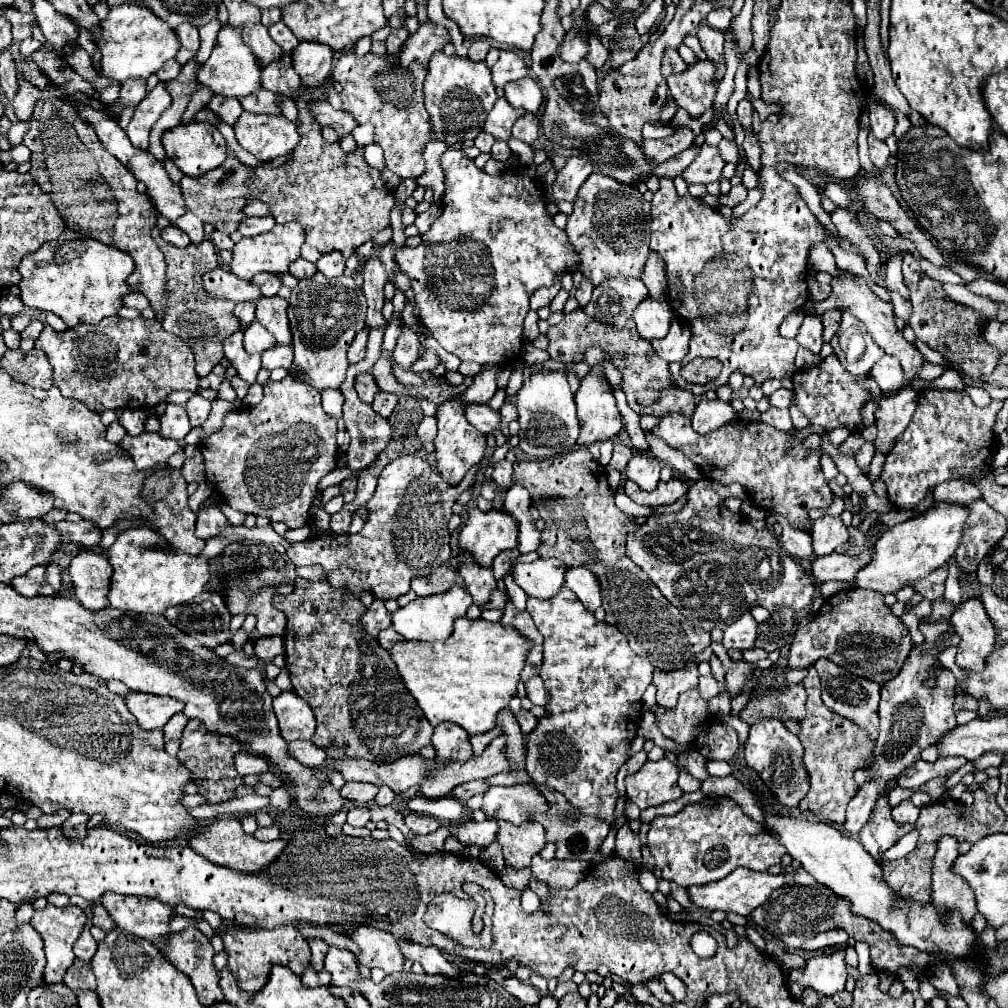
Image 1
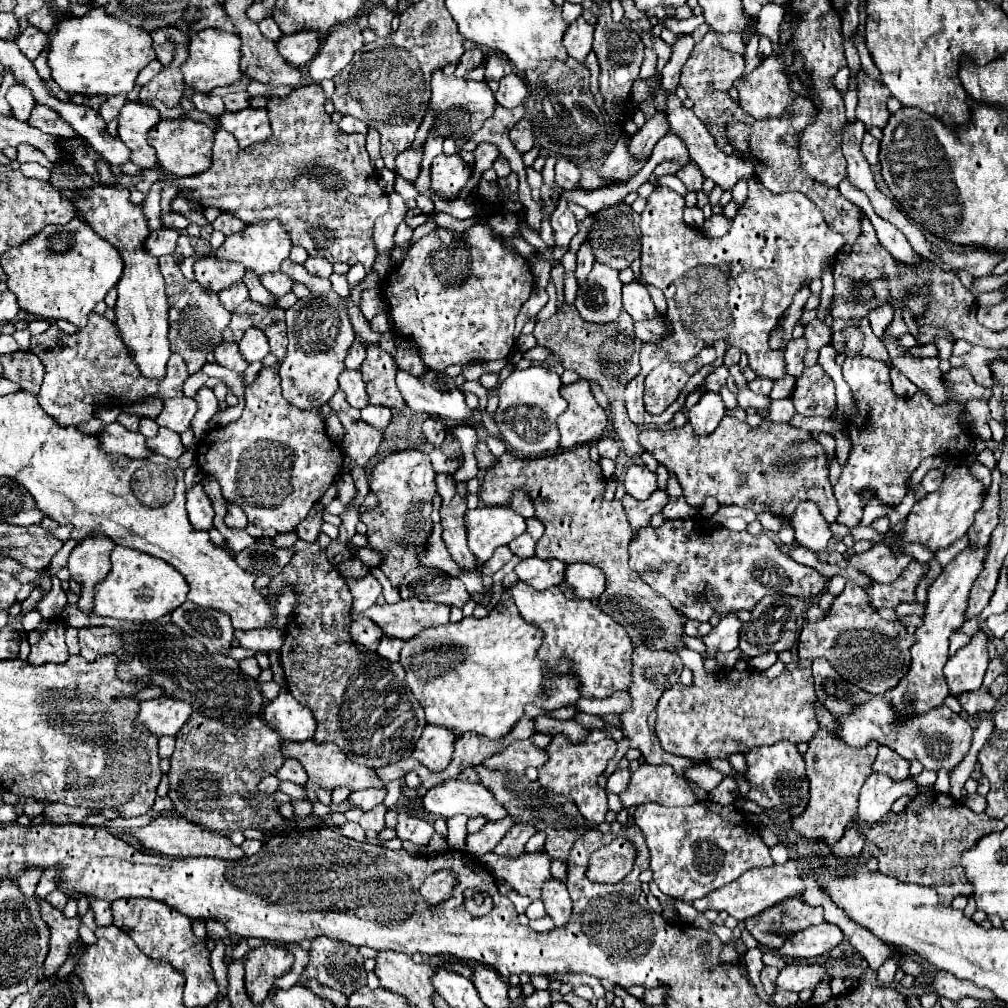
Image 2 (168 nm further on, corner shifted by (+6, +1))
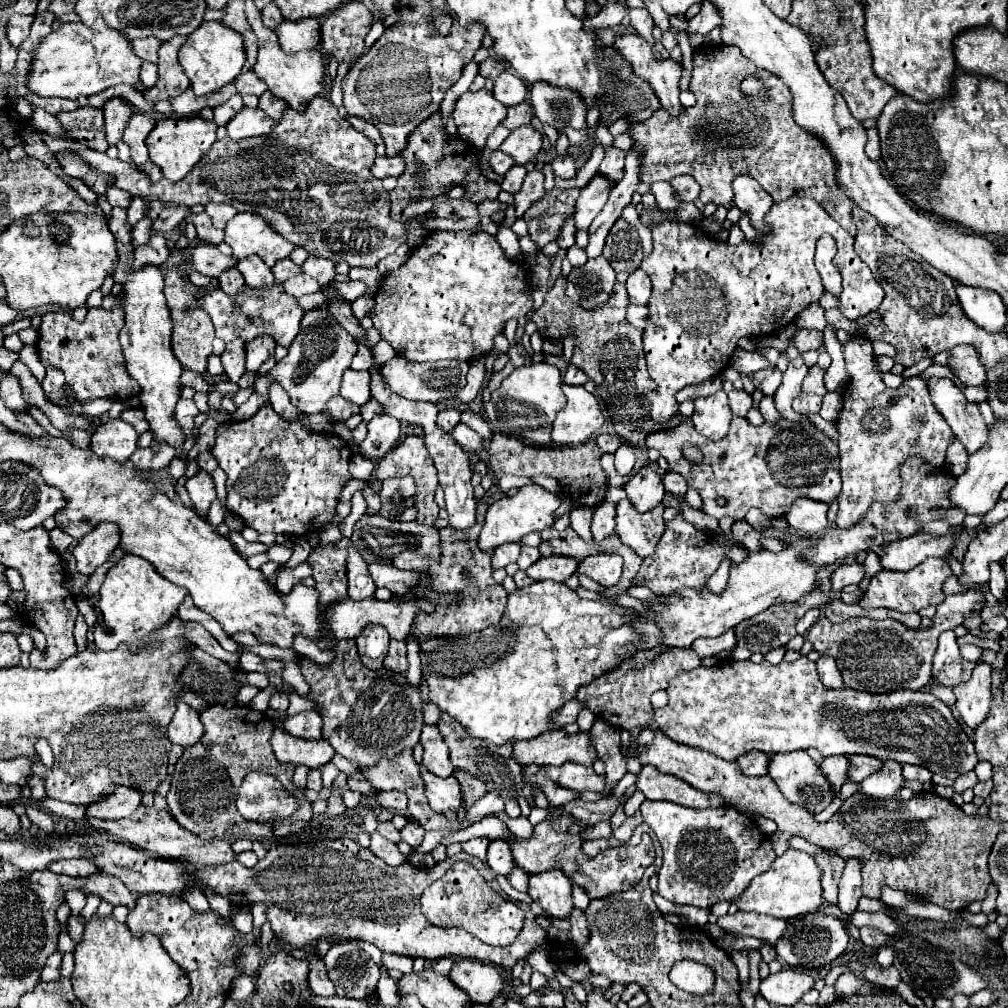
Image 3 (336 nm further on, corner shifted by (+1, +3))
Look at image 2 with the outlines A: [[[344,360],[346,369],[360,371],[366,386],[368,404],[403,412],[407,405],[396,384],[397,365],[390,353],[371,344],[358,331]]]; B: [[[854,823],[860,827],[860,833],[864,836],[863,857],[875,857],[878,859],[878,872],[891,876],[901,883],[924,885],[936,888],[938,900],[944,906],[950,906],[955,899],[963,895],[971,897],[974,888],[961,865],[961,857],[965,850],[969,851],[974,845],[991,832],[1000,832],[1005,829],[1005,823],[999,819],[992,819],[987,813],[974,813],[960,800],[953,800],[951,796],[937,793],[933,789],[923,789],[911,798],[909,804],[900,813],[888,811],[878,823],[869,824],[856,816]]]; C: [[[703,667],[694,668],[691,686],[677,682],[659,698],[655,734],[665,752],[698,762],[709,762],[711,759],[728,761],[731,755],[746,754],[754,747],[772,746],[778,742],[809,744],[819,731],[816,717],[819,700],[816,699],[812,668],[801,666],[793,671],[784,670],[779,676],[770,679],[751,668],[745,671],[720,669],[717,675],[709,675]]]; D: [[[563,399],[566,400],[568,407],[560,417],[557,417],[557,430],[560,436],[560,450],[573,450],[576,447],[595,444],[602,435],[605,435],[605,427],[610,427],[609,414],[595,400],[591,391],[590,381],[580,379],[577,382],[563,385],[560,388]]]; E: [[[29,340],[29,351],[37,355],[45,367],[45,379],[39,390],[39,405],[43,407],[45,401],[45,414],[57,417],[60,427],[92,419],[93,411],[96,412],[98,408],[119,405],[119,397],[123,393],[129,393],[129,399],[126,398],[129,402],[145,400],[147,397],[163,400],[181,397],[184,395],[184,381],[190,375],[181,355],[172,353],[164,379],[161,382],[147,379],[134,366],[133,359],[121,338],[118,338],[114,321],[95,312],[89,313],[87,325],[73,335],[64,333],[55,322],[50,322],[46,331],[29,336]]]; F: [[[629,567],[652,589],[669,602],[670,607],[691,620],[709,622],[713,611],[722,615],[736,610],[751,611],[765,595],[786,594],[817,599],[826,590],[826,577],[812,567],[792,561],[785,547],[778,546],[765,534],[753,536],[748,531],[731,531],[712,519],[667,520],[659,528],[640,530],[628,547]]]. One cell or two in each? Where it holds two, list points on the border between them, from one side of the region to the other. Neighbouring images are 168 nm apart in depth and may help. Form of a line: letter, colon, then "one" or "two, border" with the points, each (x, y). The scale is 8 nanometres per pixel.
A: two, border (355, 340), (365, 349), (364, 359), (357, 369)
B: one
C: one
D: one
E: one
F: one

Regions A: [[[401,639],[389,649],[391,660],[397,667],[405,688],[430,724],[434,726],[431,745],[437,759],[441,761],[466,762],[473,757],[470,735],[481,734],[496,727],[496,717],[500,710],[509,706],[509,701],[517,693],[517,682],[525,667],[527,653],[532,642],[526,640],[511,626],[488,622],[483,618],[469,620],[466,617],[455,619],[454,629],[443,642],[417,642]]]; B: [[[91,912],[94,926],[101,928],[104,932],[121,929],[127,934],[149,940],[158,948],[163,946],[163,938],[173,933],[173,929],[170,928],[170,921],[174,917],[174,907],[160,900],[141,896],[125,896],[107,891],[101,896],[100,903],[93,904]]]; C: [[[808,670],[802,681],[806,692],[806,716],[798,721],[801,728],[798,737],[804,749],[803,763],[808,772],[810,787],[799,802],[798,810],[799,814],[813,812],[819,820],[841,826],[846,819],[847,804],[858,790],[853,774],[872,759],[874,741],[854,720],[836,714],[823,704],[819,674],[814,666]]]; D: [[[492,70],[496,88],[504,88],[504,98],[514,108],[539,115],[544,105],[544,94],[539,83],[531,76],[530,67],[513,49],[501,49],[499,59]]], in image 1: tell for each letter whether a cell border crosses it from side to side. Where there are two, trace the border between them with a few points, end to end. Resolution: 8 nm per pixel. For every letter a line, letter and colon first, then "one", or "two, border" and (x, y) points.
A: two, border (434, 726), (441, 721), (453, 721), (460, 725), (469, 735)
B: two, border (100, 903), (110, 916), (118, 928)
C: one
D: two, border (530, 75), (515, 79), (504, 87)

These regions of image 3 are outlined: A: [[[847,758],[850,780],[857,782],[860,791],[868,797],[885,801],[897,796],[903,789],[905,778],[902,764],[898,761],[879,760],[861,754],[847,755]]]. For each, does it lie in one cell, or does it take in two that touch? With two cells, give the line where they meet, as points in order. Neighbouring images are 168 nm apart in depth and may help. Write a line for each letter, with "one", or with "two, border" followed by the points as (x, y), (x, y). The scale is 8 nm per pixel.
A: two, border (885, 760), (884, 764), (875, 772), (869, 774), (858, 783)

